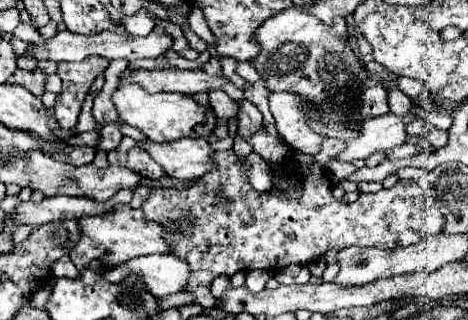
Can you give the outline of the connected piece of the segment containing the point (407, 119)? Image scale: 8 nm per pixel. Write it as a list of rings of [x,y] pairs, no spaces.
[[[408,112],[406,116],[396,114],[384,114],[370,120],[364,120],[360,124],[360,138],[354,138],[352,142],[346,142],[348,148],[340,152],[336,158],[352,162],[356,158],[366,158],[380,150],[390,150],[396,146],[402,146],[406,142],[406,124],[418,120],[420,116],[414,116]]]

